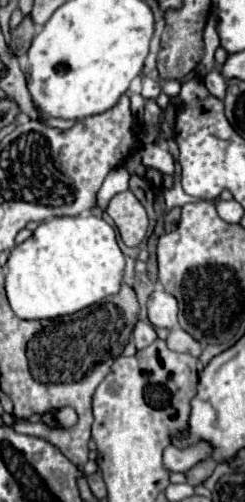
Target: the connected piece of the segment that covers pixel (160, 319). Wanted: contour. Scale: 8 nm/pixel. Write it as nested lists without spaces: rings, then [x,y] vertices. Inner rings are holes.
[[[155,289],[147,301],[147,309],[149,309],[149,321],[155,327],[167,327],[173,329],[177,327],[177,299],[163,291],[163,289]]]

